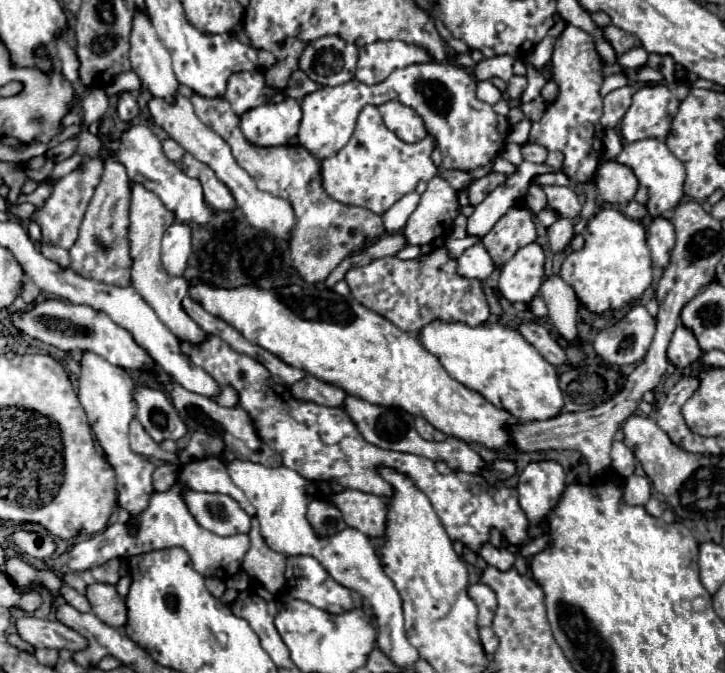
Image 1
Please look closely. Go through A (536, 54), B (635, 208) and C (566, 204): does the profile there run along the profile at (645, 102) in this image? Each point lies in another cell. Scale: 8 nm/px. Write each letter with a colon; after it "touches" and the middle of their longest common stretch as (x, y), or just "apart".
A: apart
B: apart
C: apart

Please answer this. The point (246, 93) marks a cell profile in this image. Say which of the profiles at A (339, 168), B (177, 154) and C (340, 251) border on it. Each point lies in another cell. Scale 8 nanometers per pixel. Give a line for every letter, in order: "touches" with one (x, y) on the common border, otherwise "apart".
A: apart
B: apart
C: touches (231, 106)

